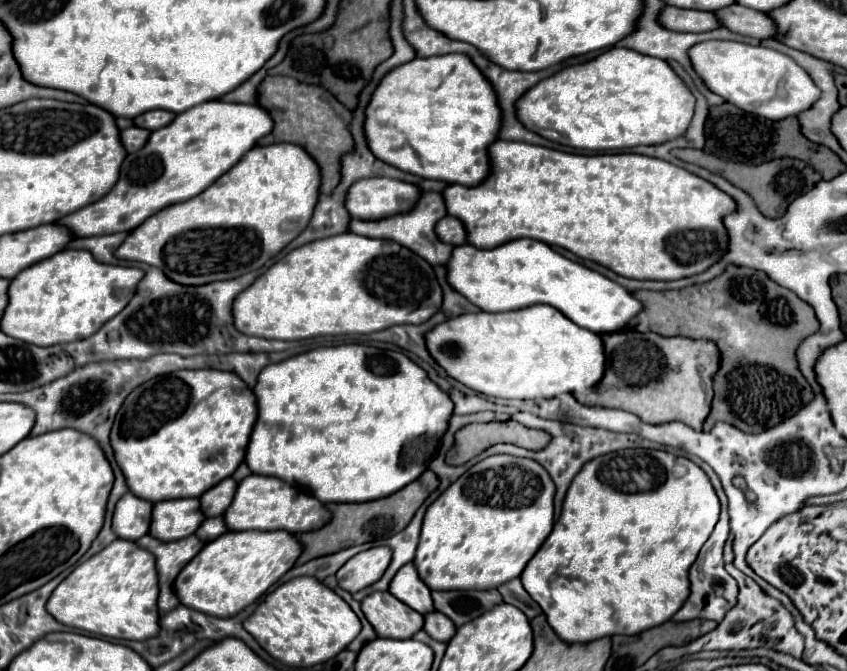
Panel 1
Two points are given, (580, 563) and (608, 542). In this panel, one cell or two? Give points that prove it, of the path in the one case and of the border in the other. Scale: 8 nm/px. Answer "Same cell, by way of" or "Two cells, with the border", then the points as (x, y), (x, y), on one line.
Same cell, by way of (585, 566), (588, 560)

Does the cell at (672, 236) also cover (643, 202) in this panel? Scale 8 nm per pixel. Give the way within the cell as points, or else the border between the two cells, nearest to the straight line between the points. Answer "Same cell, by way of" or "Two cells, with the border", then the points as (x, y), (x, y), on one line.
Same cell, by way of (674, 232), (650, 233)

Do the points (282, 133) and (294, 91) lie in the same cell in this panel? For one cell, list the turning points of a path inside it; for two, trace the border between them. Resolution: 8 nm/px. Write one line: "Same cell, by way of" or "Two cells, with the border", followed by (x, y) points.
Same cell, by way of (294, 115)

